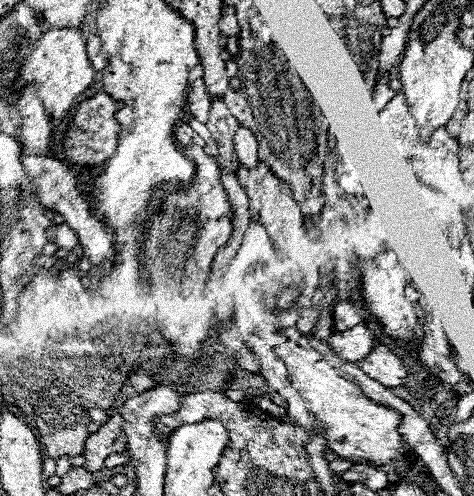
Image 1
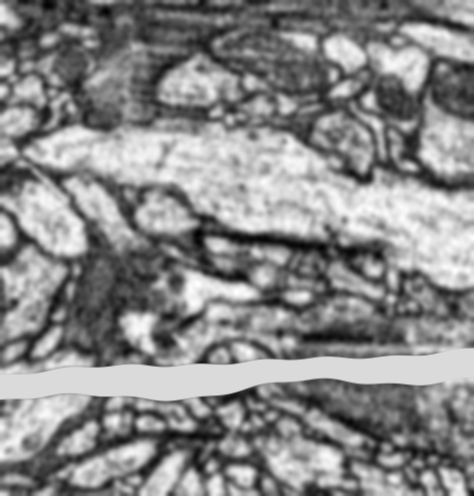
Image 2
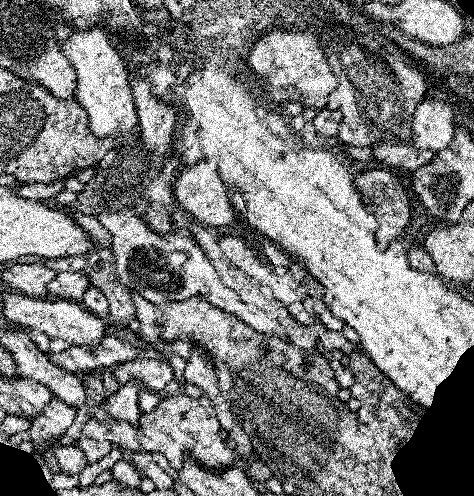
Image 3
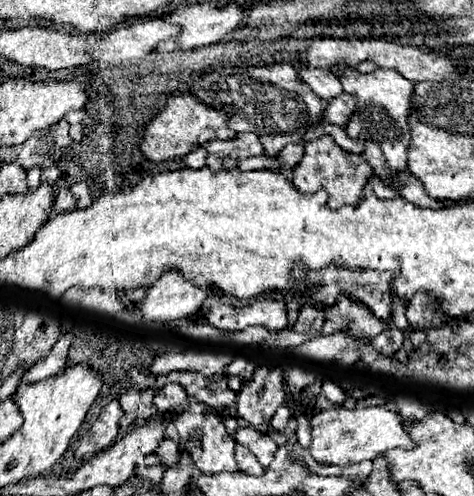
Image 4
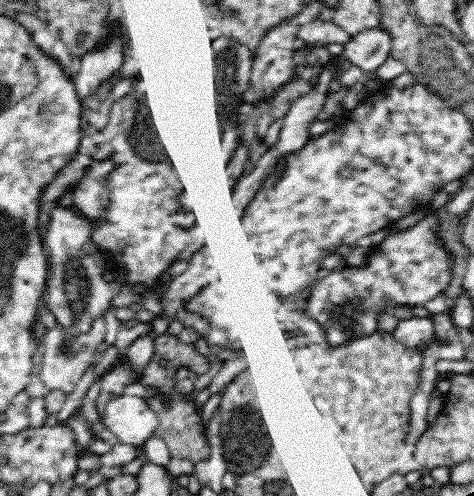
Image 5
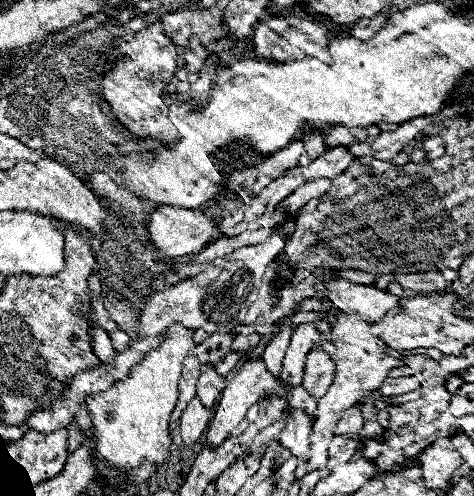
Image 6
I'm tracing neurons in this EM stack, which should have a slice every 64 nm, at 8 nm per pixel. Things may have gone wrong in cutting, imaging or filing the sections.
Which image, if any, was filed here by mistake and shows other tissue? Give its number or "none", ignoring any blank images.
5

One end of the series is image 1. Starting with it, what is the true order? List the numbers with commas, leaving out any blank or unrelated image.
1, 6, 3, 2, 4

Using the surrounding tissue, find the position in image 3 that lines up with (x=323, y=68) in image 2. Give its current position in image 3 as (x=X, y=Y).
(x=411, y=126)

